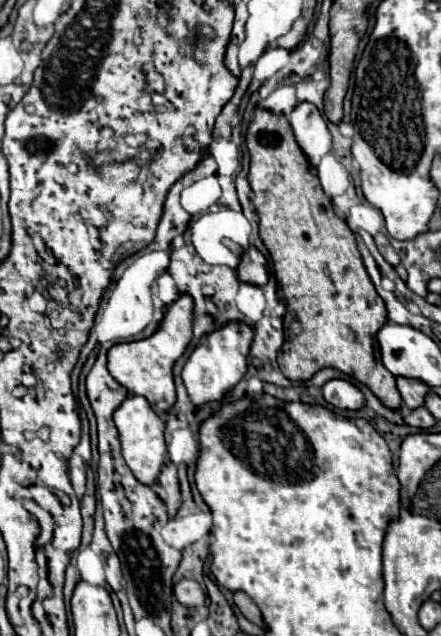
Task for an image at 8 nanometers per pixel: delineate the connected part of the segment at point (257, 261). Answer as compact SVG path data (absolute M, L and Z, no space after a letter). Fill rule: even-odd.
M249 247L241 255L241 263L237 265L237 275L239 275L239 281L243 281L243 283L263 287L267 283L267 277L269 277L265 257L255 247Z

